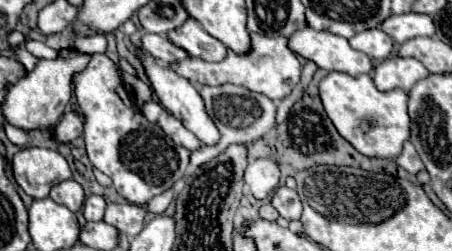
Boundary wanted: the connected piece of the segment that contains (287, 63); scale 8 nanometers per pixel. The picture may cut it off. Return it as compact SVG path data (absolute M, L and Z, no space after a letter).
M250 33L250 51L246 55L236 55L232 49L228 49L228 55L224 61L220 63L208 63L208 61L198 61L192 57L182 59L180 63L176 63L174 71L188 79L194 87L216 87L216 85L224 85L224 83L232 83L232 85L240 85L246 87L254 93L262 93L266 97L270 97L274 103L282 101L284 97L288 97L292 93L292 89L296 87L296 83L300 81L300 63L296 53L292 53L286 47L286 39L284 37L266 37L266 35L258 35L258 33Z

